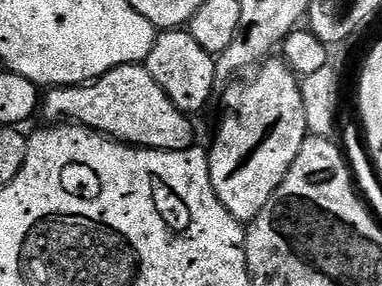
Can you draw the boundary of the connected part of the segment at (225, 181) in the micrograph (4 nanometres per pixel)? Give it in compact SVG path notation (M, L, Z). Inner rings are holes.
M267 59L257 66L251 81L225 86L222 101L226 110L214 133L214 146L208 149L212 187L220 203L243 223L264 211L276 187L284 183L288 167L300 155L300 147L308 136L300 78L284 60L274 60Z

